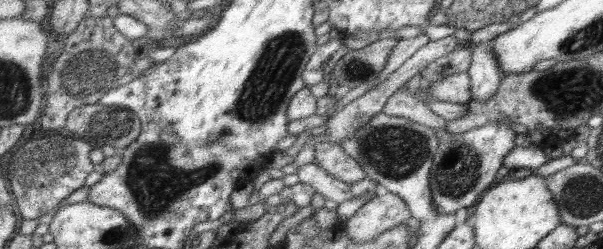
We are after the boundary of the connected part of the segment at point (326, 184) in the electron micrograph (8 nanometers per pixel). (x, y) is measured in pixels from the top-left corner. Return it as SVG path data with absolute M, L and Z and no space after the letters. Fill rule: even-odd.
M312 162L298 166L295 174L300 183L310 185L324 199L330 199L338 204L364 194L374 194L374 190L377 188L382 190L376 181L367 176L356 181L356 183L345 183L332 177L332 175L328 175L324 169Z

